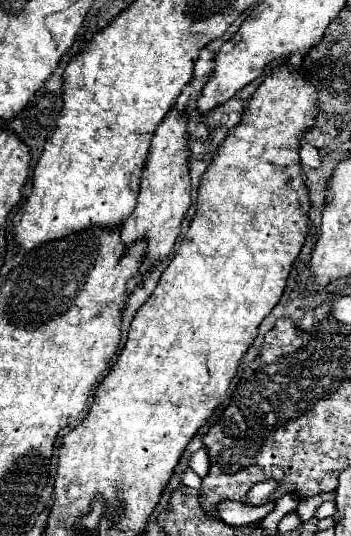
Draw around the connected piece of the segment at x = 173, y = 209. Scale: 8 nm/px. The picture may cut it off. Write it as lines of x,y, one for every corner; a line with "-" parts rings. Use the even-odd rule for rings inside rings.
171,107
165,115
163,123
157,127
147,165
141,179
141,191
137,197
137,207
133,213
123,221
121,229
121,241
125,245
131,245
133,241
145,239
147,241
147,261
149,269
165,255
171,253
177,235
181,231
181,223
185,219
185,213
191,205
191,179
189,179
189,131
187,131
187,113
181,113
179,109

